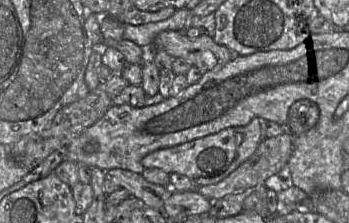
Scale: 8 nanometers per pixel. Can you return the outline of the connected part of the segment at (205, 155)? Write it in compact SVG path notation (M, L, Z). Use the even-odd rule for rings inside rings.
M252 119L246 126L228 128L177 146L156 150L146 155L141 163L145 169L161 169L169 174L187 176L196 186L214 185L254 154L262 141L259 119Z

